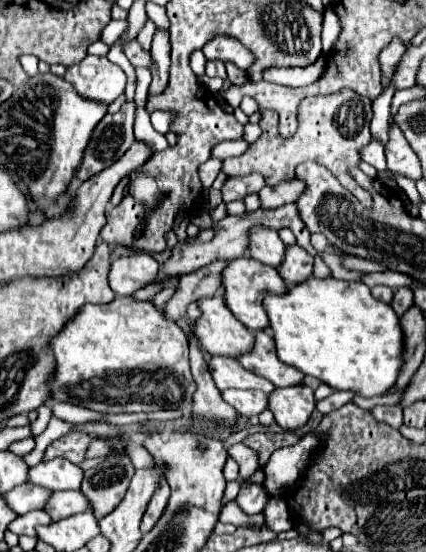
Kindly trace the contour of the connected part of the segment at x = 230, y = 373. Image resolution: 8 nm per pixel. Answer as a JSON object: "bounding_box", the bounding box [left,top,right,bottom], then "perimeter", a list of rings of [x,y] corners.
{"bounding_box":[209,357,275,393],"perimeter":[[[211,357],[209,369],[213,375],[213,381],[219,391],[225,389],[257,389],[263,393],[271,393],[275,385],[271,385],[267,379],[255,375],[253,371],[247,371],[239,361],[231,357]]]}

